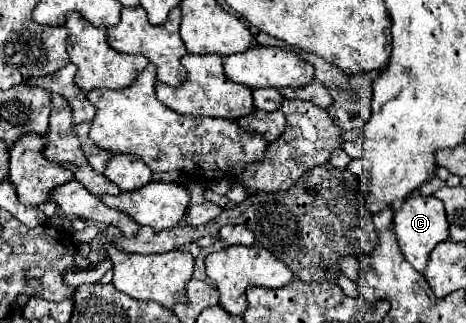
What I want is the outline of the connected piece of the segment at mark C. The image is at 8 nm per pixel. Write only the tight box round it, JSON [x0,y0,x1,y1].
[394,194,448,272]

